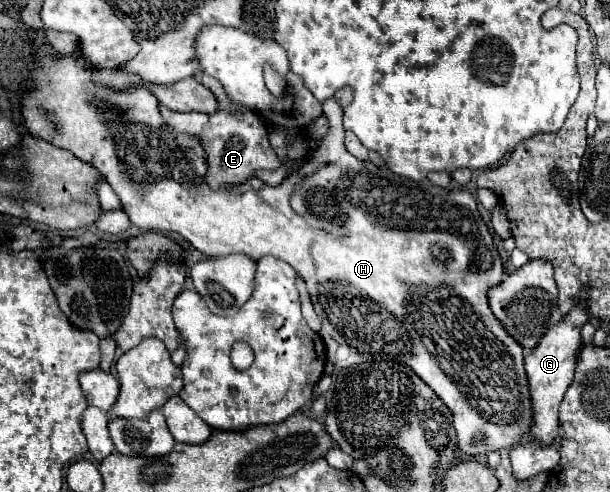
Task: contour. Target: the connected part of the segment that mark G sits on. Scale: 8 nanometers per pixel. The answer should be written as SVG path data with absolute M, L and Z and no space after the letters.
M578 304L570 310L570 314L552 326L538 342L534 350L530 350L524 356L524 368L526 378L530 386L530 400L532 400L532 428L524 436L528 442L538 442L542 446L550 446L560 436L560 422L558 422L558 406L564 398L566 388L570 386L570 380L574 378L574 364L576 364L576 350L580 350L580 328L588 322L588 312L584 304Z

